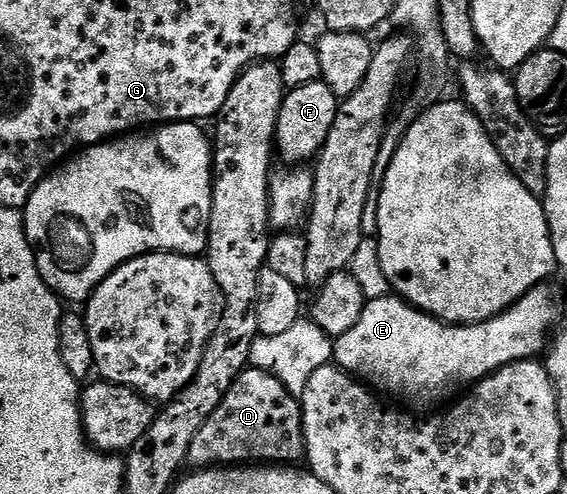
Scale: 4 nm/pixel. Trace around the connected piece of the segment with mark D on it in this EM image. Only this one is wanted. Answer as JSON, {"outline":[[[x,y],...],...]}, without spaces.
{"outline":[[[247,367],[239,372],[232,387],[224,395],[220,407],[206,417],[204,427],[192,439],[188,461],[195,470],[211,467],[246,467],[251,463],[298,463],[305,458],[306,444],[302,431],[302,407],[299,398],[290,394],[288,387],[263,369]]]}

